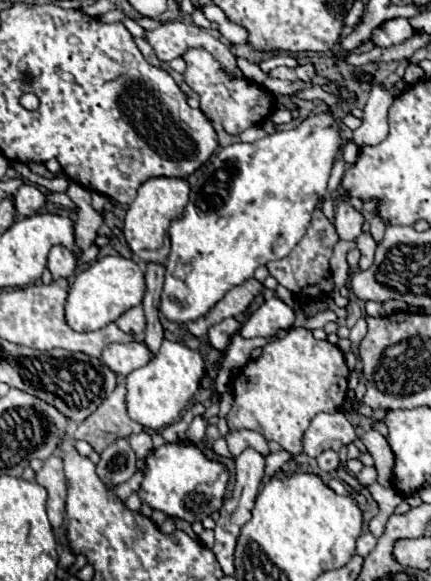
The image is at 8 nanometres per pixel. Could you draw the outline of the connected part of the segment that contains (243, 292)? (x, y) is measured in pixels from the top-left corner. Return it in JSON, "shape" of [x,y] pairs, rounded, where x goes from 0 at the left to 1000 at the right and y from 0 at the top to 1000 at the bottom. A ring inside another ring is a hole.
{"shape":[[[578,478],[573,485],[564,485],[559,492],[545,492],[541,499],[531,499],[480,540],[476,540],[476,554],[485,561],[513,554],[517,547],[531,544],[550,544],[559,537],[568,537],[578,530],[578,523],[587,520],[587,513],[596,506],[610,503],[610,489],[592,478]]]}

